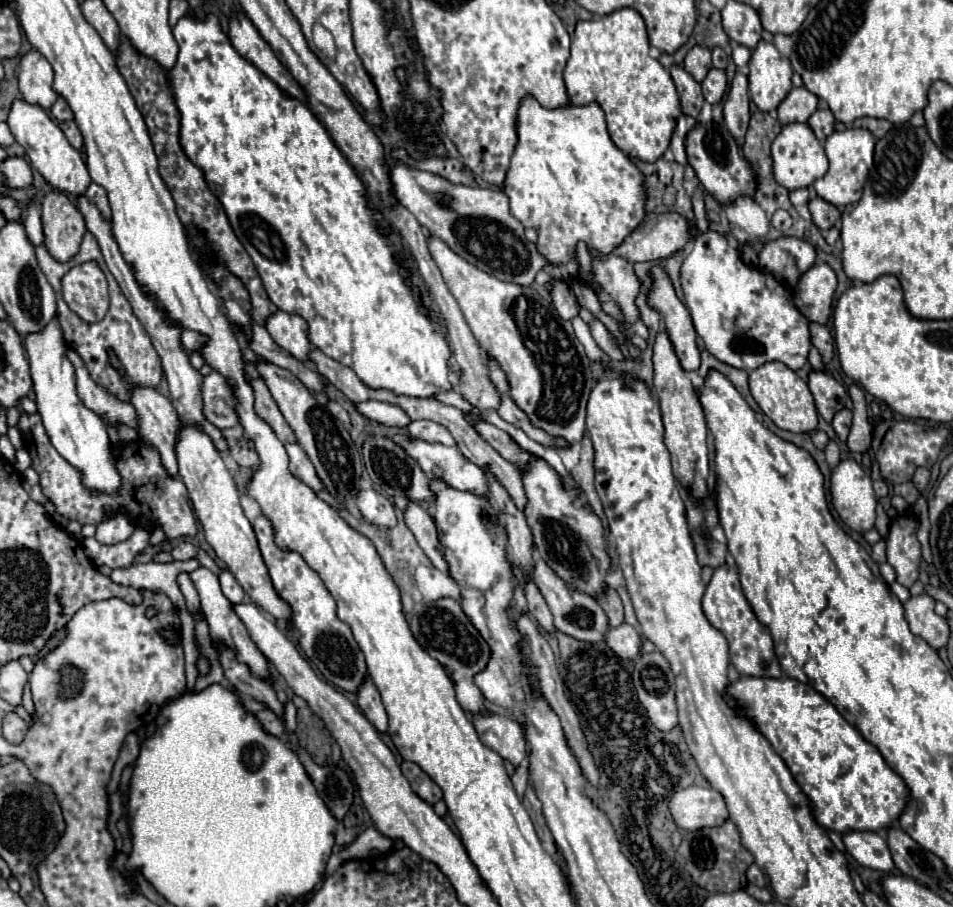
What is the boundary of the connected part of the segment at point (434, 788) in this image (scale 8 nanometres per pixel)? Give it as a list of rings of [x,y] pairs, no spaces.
[[[403,762],[401,764],[401,772],[403,776],[409,780],[411,788],[429,804],[435,804],[437,800],[443,798],[441,788],[415,764],[415,762]]]

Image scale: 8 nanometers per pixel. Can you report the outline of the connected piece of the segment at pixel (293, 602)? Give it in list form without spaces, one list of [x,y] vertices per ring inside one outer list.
[[[267,516],[257,518],[253,522],[253,528],[255,528],[257,540],[259,540],[263,560],[269,568],[273,586],[275,586],[277,594],[293,610],[293,628],[299,634],[301,650],[307,654],[311,664],[321,672],[325,682],[329,682],[337,688],[343,688],[345,692],[357,692],[359,684],[363,682],[363,678],[367,674],[367,666],[365,666],[363,652],[359,650],[359,646],[351,634],[351,628],[337,618],[337,612],[335,612],[337,606],[335,606],[333,596],[321,582],[319,574],[307,566],[307,562],[301,558],[301,554],[287,552],[275,544],[275,540],[273,540],[275,530]]]

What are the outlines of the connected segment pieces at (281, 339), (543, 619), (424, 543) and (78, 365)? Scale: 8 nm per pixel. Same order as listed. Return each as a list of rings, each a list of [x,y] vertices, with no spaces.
[[[279,310],[273,316],[269,316],[265,328],[283,350],[293,354],[293,358],[301,362],[309,360],[309,350],[313,348],[307,336],[309,326],[299,314],[289,314]]]
[[[529,578],[523,586],[525,586],[525,596],[527,596],[529,612],[537,618],[537,622],[539,622],[547,632],[553,634],[553,632],[555,632],[555,628],[553,628],[553,616],[551,616],[551,612],[549,612],[549,608],[547,608],[545,598],[543,598],[541,592],[537,590],[535,582]]]
[[[409,500],[409,504],[403,510],[403,518],[405,518],[405,524],[409,526],[409,530],[415,534],[415,540],[421,546],[421,550],[431,560],[431,564],[435,568],[439,568],[441,572],[449,574],[449,566],[443,560],[441,544],[437,538],[437,526],[435,526],[435,520],[431,518],[431,514],[421,504]]]
[[[75,350],[67,352],[69,360],[75,366],[77,372],[77,394],[81,402],[91,408],[95,414],[99,414],[103,420],[111,424],[127,424],[131,428],[137,428],[137,410],[133,410],[133,404],[117,400],[113,394],[109,394],[103,386],[99,386],[87,372],[83,360]]]

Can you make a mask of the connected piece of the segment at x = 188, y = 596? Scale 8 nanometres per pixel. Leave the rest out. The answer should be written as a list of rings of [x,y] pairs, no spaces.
[[[181,572],[179,578],[177,578],[177,582],[179,582],[179,588],[181,588],[181,592],[183,592],[185,600],[187,600],[189,612],[195,614],[195,612],[199,610],[199,594],[197,594],[197,590],[195,590],[195,586],[193,586],[189,574],[187,574],[187,572]]]

